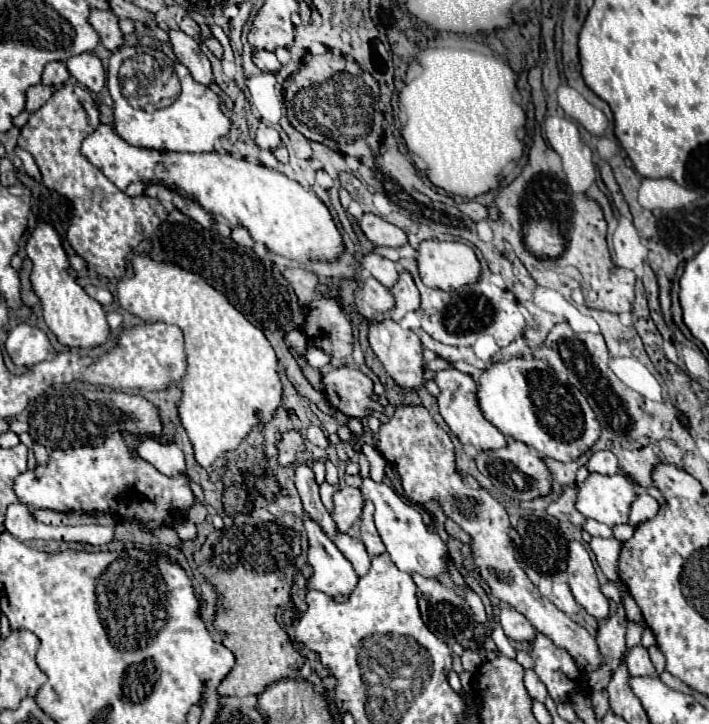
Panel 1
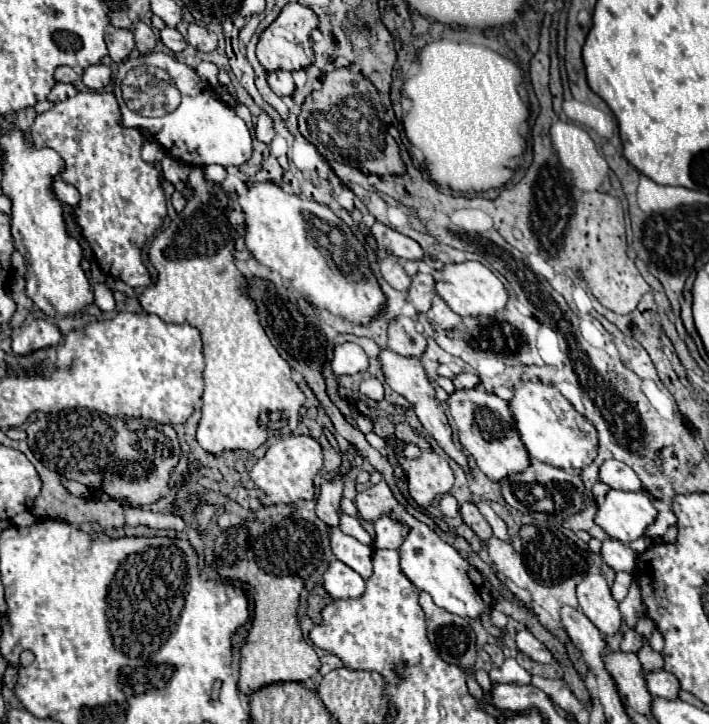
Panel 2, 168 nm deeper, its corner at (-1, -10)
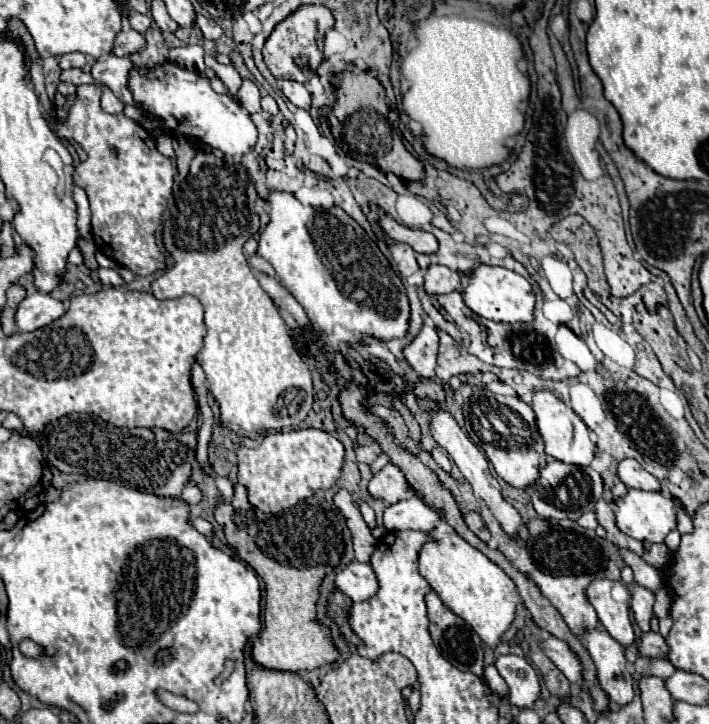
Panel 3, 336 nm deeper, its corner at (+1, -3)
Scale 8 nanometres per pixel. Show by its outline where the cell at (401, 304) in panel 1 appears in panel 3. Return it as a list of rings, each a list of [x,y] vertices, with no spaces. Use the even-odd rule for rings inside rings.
[[[431,264],[425,272],[423,278],[423,290],[427,294],[447,294],[453,290],[461,288],[461,278],[457,272],[441,266],[441,264]]]

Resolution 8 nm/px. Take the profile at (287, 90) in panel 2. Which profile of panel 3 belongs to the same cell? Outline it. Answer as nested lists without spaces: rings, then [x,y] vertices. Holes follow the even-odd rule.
[[[279,80],[279,86],[281,86],[281,92],[295,106],[309,110],[309,106],[311,106],[311,94],[309,94],[309,90],[301,82],[295,82],[295,80]]]

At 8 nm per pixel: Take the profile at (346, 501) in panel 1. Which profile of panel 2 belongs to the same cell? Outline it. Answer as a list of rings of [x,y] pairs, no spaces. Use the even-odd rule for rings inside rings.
[[[381,479],[377,485],[371,485],[367,491],[359,493],[355,499],[355,505],[359,509],[359,517],[369,519],[369,521],[375,521],[385,513],[391,513],[397,507],[401,509],[399,501],[393,497],[385,479]]]

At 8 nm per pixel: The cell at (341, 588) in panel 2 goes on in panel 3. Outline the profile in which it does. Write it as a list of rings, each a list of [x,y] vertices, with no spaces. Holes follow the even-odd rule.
[[[353,560],[335,574],[335,586],[353,602],[361,602],[373,596],[373,592],[377,592],[377,578],[373,576],[369,564]]]

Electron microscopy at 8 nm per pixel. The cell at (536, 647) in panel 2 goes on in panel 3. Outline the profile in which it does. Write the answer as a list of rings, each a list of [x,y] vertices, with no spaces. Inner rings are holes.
[[[551,636],[551,638],[541,640],[539,646],[545,652],[545,656],[567,676],[569,682],[581,684],[581,664],[579,664],[577,656],[573,656],[573,652],[569,650],[569,646],[563,640]]]

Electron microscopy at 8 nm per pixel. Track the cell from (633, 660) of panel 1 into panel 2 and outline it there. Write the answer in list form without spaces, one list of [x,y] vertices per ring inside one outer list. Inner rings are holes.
[[[667,671],[647,673],[647,687],[655,697],[663,697],[663,699],[677,699],[679,689],[681,689],[675,675]]]

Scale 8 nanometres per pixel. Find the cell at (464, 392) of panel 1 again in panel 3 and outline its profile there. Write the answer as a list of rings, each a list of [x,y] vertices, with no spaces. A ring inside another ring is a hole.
[[[487,388],[475,390],[463,404],[465,430],[471,442],[483,448],[487,460],[493,464],[497,476],[515,488],[527,488],[539,476],[539,466],[545,464],[543,440],[535,426],[535,416],[529,404],[517,396],[501,396],[501,400]]]

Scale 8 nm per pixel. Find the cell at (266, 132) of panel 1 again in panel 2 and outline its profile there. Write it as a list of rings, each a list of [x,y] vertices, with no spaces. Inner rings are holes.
[[[261,113],[257,117],[257,125],[255,125],[255,135],[259,141],[263,143],[271,143],[273,135],[275,135],[275,127],[273,127],[273,119],[269,113]]]

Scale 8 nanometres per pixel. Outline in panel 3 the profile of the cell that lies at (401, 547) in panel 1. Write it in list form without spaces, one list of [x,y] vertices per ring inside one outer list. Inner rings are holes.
[[[445,534],[427,540],[419,550],[417,564],[419,574],[439,594],[443,604],[461,616],[467,624],[471,624],[471,628],[487,646],[495,648],[515,616],[519,594],[513,580],[485,554],[465,544],[465,540],[461,540],[457,534]]]

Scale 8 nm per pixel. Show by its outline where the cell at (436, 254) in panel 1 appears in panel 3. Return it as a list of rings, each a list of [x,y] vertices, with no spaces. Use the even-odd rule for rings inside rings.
[[[479,264],[467,276],[467,286],[463,286],[463,302],[471,308],[477,316],[495,320],[495,322],[529,322],[533,318],[535,296],[531,292],[531,284],[527,278],[499,266]]]

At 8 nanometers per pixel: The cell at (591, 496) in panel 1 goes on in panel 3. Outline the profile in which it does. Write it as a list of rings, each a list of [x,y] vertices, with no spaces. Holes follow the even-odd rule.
[[[629,488],[625,496],[613,500],[615,504],[615,524],[621,532],[635,540],[647,542],[663,542],[665,536],[675,528],[675,502],[665,498],[661,492],[645,492],[637,488]]]

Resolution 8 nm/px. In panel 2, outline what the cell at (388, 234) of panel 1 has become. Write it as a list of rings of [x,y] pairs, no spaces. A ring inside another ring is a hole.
[[[375,223],[371,227],[373,237],[377,239],[379,247],[401,257],[401,259],[411,259],[411,261],[421,261],[423,259],[423,249],[417,241],[413,241],[407,235],[401,235],[399,231],[383,225],[383,223]]]

